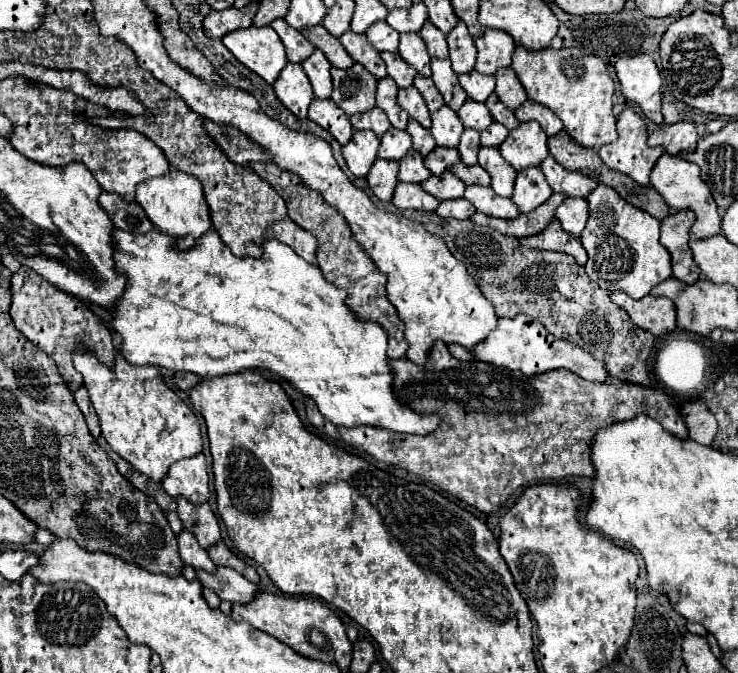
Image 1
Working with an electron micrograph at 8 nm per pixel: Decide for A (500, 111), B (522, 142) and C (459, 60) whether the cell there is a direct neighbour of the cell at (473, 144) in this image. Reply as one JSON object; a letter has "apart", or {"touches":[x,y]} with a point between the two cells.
{"A":"apart","B":"apart","C":"apart"}

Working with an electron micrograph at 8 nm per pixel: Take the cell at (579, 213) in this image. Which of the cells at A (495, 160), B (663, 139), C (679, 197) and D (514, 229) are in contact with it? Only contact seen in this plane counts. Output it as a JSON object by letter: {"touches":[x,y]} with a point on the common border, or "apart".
{"A":"apart","B":"apart","C":"apart","D":{"touches":[559,205]}}

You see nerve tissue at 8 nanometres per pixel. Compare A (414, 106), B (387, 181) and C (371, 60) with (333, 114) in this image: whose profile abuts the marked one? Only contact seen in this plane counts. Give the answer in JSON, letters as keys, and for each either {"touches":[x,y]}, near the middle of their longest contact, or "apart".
{"A":"apart","B":"apart","C":"apart"}

